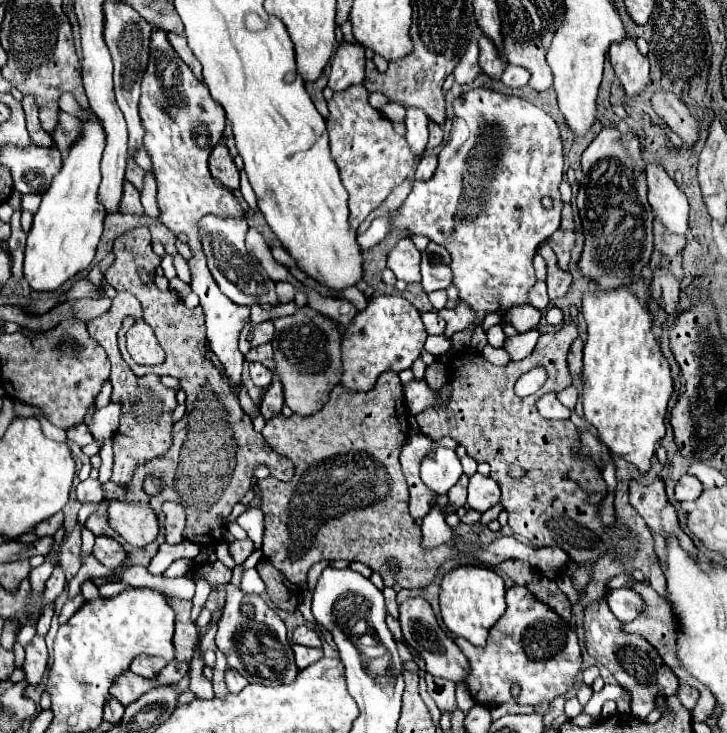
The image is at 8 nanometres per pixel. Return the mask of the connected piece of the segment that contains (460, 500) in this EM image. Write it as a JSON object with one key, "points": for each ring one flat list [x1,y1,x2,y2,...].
{"points":[[463,474,463,476,459,478,459,482,453,486,453,490,447,492,455,508,461,508,461,506,467,502,467,480,469,480,469,478]]}

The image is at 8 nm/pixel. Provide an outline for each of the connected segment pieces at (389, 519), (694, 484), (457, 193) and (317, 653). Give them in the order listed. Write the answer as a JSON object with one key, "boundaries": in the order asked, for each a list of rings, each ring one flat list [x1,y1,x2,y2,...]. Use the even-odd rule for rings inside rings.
{"boundaries":[[[391,372,381,374,377,386,373,390,369,390,369,392,353,392,353,390,347,390,343,386,335,386,333,392,331,392,329,402,323,406,323,410,319,410,313,416,303,418,303,416,293,414,293,416,285,418,285,416,279,414,279,416,267,420,267,424,263,428,263,438,267,440,267,444,277,454,289,458,295,464,295,476,289,482,279,482,279,480,261,480,261,482,257,482,257,486,261,490,259,510,265,516,265,520,263,520,263,526,265,526,265,532,263,532,263,556,267,558,267,562,271,562,277,570,281,570,285,574,285,578,289,582,293,582,293,584,305,584,307,582,307,570,315,562,319,562,319,560,341,560,341,558,345,558,345,560,357,560,357,562,363,562,363,564,371,566,375,572,379,572,383,576,385,586,393,586,395,580,403,588,423,588,423,586,427,586,435,578,439,566,449,558,449,554,455,556,455,550,453,550,453,546,449,548,449,544,437,546,433,550,423,550,421,548,421,530,419,530,419,526,415,524,415,520,409,514,409,490,407,490,407,482,403,478,401,464,399,464,399,452,401,452,401,448,403,448,403,444,407,440,407,432,409,432,409,410,407,410,407,404,405,404,403,386,401,386,399,376,397,374,391,374],[391,560,395,560,399,564,399,572,397,574,391,574,387,570,387,562,391,562]],[[689,474,681,476,679,482,677,482,677,486,675,486,675,498,677,498,677,502,695,500,695,498,699,498,701,492,703,492,701,482,695,476,689,476]],[[475,88,475,90,469,90,467,94,461,94,453,102,453,114,455,114,455,118,453,118,451,136,449,136,449,142,439,152,439,166,437,166,433,178,429,178,425,182,415,180,413,190,407,196,407,200,389,216,389,232,395,230,395,232,421,234,421,236,427,236,431,242,441,244,441,246,445,246,449,250,449,254,451,254,451,270,453,270,453,286,457,288,461,302,465,302,475,312,475,320,471,322,471,326,467,326,461,332,455,332,451,336,451,344,455,348,467,348,469,342,471,342,473,330,483,324,483,320,485,320,487,314,491,314,491,312,493,314,499,314,501,316,501,322,499,324,509,324,509,320,505,318,505,314,513,306,527,306,529,304,527,292,537,282,535,270,533,270,533,256,535,256,537,248,551,236,551,232,557,230,559,218,561,218,561,206,563,206,563,202,561,202,561,196,559,196,559,182,561,182,561,176,563,176,563,146,561,146,561,136,559,136,559,128,557,128,555,120,547,112,543,112,541,108,537,108,531,102,521,100,517,96,499,94,499,92,493,92,493,90,487,90,487,88],[543,198,551,198,553,200,553,206,551,208,543,208,543,204,541,204]],[[293,644,293,652,295,652,295,662,297,662,299,670,303,670,305,664,311,664,311,662,317,662,319,658,323,658,321,648,307,648,307,646]]]}

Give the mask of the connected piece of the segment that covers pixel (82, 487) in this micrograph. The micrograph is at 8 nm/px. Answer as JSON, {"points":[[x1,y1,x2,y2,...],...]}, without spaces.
{"points":[[87,478,85,482,79,482,77,490,75,490,75,496,81,504,91,504,91,502,99,502,103,498,103,490,101,490,101,484,99,480,91,480]]}

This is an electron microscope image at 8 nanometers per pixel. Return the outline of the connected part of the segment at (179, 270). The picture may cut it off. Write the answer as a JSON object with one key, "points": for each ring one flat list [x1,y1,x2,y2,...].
{"points":[[179,254,173,256,173,265,176,270,177,277,185,282,186,284,191,284,191,274,185,259]]}

